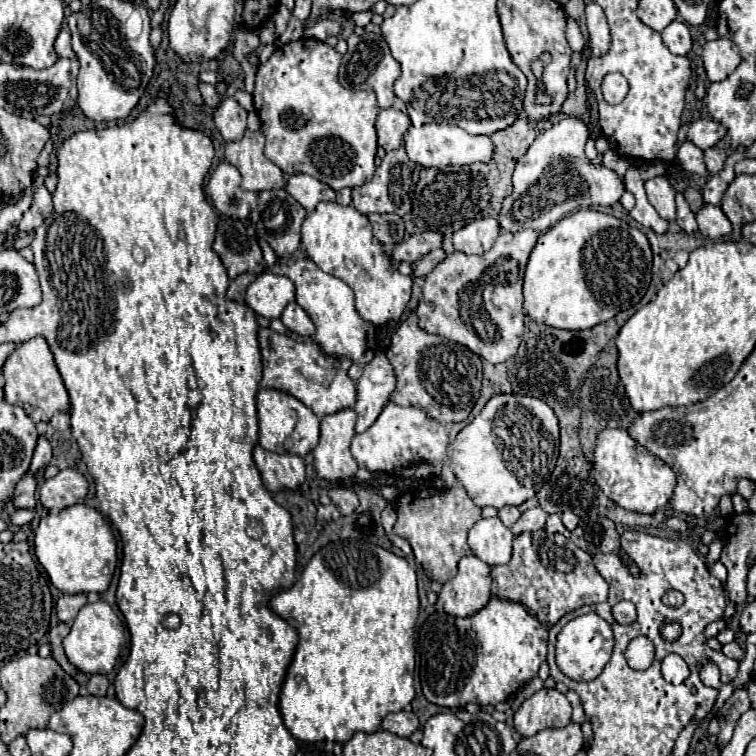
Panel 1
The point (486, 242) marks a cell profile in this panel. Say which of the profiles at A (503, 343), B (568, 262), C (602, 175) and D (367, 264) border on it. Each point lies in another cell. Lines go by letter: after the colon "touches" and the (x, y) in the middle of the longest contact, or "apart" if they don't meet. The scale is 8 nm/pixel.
A: touches (484, 252)
B: apart
C: touches (498, 224)
D: apart

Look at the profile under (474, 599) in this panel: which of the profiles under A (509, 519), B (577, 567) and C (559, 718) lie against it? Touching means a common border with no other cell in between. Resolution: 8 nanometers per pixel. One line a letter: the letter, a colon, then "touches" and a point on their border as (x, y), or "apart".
A: apart
B: touches (490, 580)
C: apart

